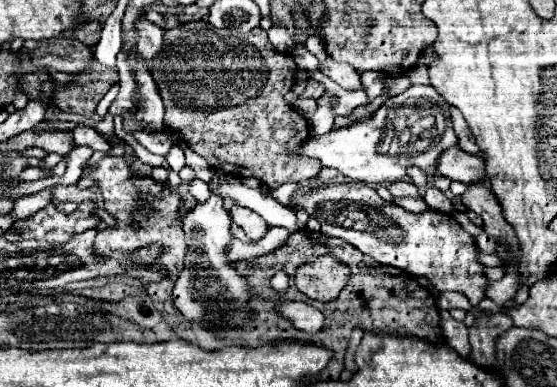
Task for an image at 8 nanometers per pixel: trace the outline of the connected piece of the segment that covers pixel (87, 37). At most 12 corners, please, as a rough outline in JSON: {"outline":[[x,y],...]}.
{"outline":[[96,20],[74,28],[74,38],[94,48],[100,40],[102,24]]}

